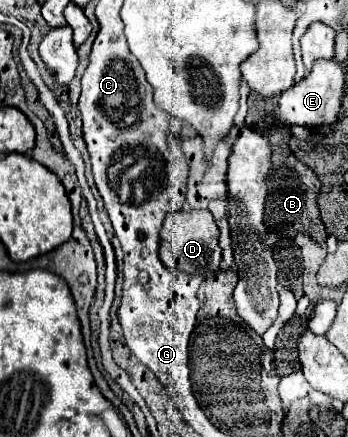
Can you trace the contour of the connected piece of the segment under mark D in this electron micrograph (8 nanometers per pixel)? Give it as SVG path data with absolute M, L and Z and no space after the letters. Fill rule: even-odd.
M190 209L170 213L162 225L160 233L160 259L172 271L184 271L188 275L214 273L220 267L220 231L208 209Z

